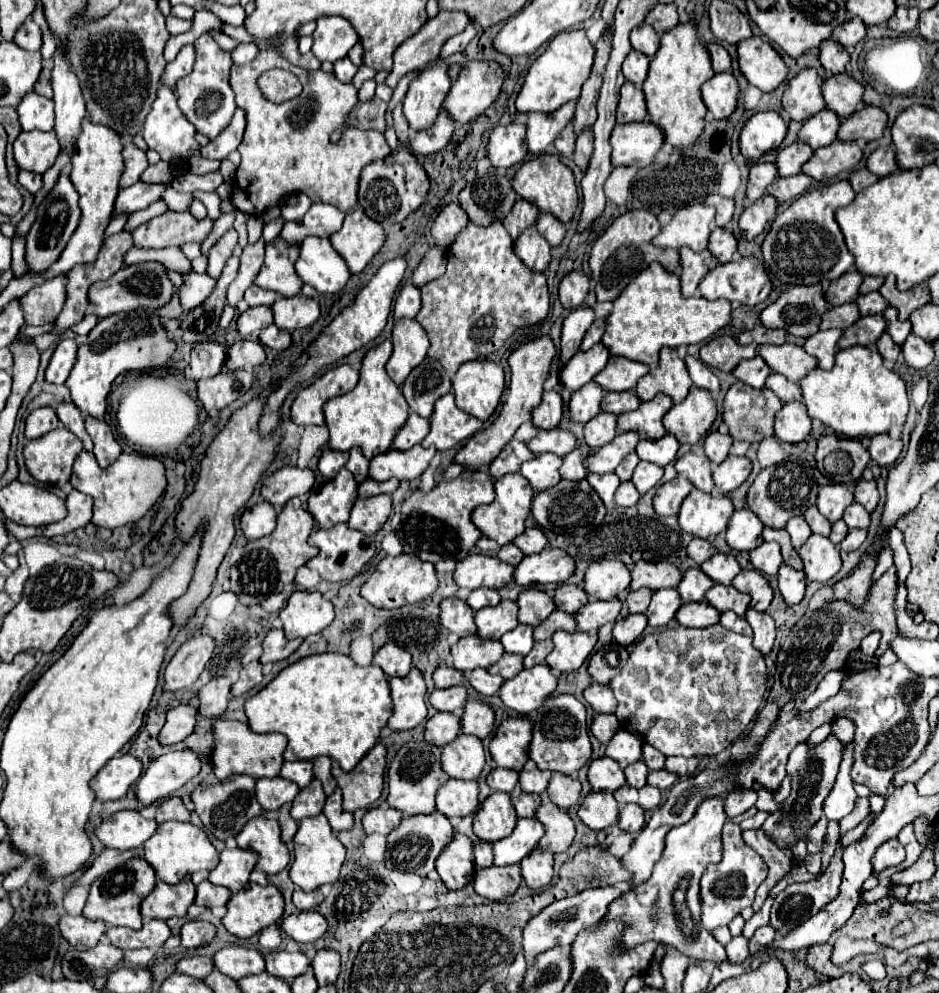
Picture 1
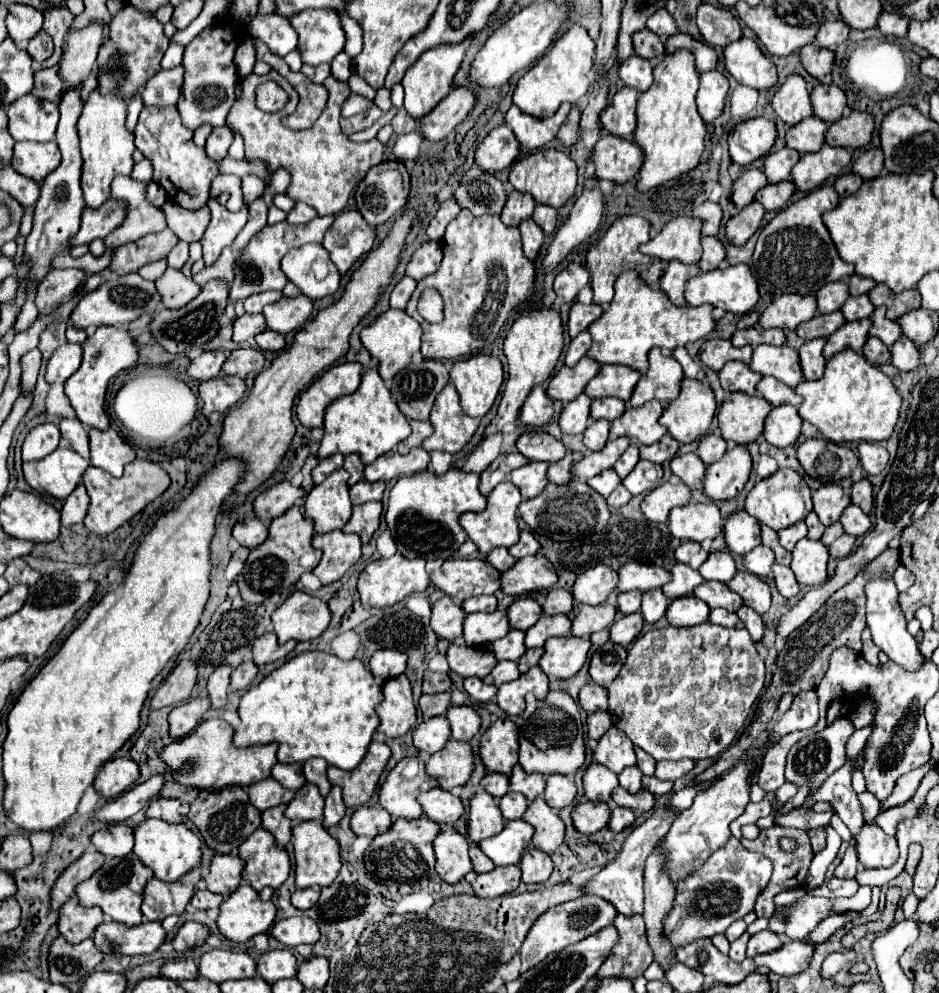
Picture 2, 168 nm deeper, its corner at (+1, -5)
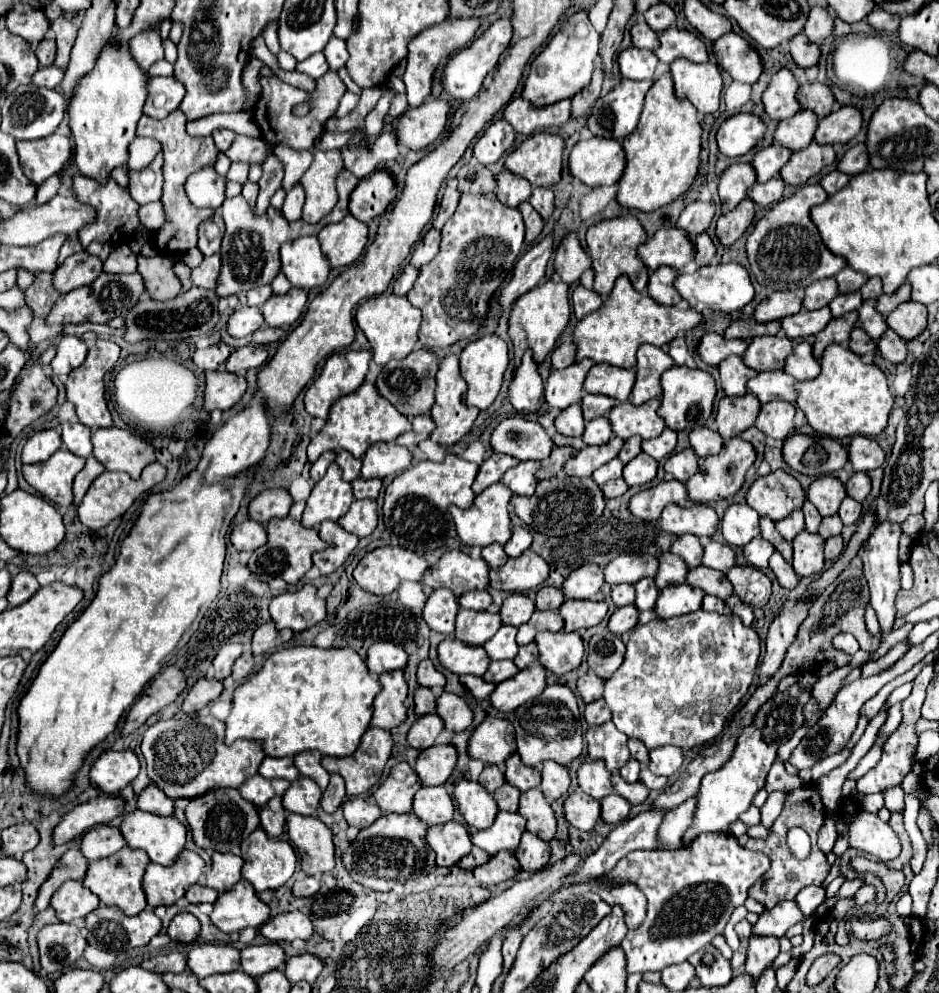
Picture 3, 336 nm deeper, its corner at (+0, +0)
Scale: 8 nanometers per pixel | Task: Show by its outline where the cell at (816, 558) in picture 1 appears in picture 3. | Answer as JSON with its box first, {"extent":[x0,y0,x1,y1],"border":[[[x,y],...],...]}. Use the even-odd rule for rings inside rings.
{"extent":[794,531,824,577],"border":[[[802,531],[794,537],[794,571],[798,577],[814,577],[824,571],[824,539],[818,533]]]}

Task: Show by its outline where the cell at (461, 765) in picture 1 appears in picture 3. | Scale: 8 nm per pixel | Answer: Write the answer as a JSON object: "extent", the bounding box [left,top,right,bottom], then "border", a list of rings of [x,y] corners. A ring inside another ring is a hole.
{"extent":[414,745,458,785],"border":[[[434,745],[424,749],[414,765],[424,785],[444,785],[456,769],[458,751],[454,745]]]}

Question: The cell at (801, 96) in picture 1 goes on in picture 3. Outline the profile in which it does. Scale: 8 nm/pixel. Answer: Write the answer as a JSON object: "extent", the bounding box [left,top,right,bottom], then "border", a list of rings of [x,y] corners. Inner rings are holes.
{"extent":[762,67,802,121],"border":[[[784,67],[778,73],[774,73],[768,89],[762,95],[762,103],[766,107],[766,113],[776,121],[784,121],[784,119],[794,117],[802,109],[802,105],[796,99],[798,87],[800,85],[790,69]]]}

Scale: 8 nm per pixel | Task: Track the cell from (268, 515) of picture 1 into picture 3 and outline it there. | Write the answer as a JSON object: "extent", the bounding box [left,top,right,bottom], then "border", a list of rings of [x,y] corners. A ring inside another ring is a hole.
{"extent":[230,519,266,551],"border":[[[246,519],[244,523],[236,525],[230,533],[230,541],[238,551],[256,551],[266,543],[266,529],[252,519]]]}

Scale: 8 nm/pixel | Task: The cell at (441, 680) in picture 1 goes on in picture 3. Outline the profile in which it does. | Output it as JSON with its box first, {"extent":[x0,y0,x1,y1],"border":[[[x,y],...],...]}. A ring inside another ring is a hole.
{"extent":[418,659,446,687],"border":[[[424,659],[418,665],[418,683],[422,687],[444,687],[446,685],[446,677],[434,667],[434,663],[430,659]]]}

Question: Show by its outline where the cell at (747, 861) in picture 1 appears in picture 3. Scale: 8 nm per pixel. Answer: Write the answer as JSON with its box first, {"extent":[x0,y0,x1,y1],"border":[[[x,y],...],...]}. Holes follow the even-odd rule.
{"extent":[608,833,770,973],"border":[[[702,833],[690,845],[668,853],[668,851],[634,851],[620,859],[610,873],[608,883],[636,883],[646,899],[648,913],[642,921],[642,927],[630,929],[626,939],[622,941],[622,949],[626,953],[626,969],[628,973],[644,973],[644,971],[662,971],[672,963],[682,963],[696,951],[700,951],[714,935],[724,931],[732,911],[738,905],[744,905],[748,899],[748,889],[770,869],[770,859],[758,851],[750,851],[740,847],[736,837],[730,833]]]}

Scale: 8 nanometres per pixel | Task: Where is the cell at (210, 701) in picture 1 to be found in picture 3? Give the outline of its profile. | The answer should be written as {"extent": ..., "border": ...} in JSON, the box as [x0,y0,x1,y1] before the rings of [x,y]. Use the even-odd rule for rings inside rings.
{"extent":[214,645,242,681],"border":[[[224,645],[218,651],[218,655],[214,659],[214,669],[216,669],[214,677],[218,681],[224,681],[232,673],[232,665],[240,657],[240,653],[242,653],[242,645]]]}

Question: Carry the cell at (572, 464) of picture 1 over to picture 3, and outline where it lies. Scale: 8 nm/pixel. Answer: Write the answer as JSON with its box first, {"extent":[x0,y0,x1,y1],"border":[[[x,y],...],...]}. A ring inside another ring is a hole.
{"extent":[536,447,570,479],"border":[[[554,447],[554,451],[550,453],[550,457],[546,457],[542,461],[542,467],[538,469],[536,477],[542,479],[552,479],[554,475],[558,475],[564,467],[564,463],[570,459],[570,449],[568,447]]]}

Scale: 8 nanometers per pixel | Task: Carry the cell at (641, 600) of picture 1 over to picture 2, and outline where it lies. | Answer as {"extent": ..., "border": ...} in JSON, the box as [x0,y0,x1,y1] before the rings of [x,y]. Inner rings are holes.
{"extent":[617,590,641,614],"border":[[[631,590],[631,592],[623,592],[617,598],[617,608],[623,614],[633,614],[641,610],[641,592],[639,590]]]}

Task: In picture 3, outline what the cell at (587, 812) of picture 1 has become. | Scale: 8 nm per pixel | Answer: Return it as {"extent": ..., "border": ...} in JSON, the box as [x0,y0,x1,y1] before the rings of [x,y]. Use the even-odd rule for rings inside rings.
{"extent":[564,791,600,831],"border":[[[574,791],[564,801],[564,815],[570,825],[580,831],[590,831],[600,819],[600,801],[582,791]]]}

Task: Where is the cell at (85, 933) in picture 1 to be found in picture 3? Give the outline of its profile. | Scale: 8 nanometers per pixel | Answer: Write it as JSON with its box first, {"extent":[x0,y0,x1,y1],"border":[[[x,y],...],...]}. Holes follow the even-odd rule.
{"extent":[52,881,100,923],"border":[[[66,881],[52,897],[52,907],[56,909],[56,917],[62,923],[70,923],[72,919],[84,919],[90,911],[98,909],[100,899],[90,893],[80,881]]]}

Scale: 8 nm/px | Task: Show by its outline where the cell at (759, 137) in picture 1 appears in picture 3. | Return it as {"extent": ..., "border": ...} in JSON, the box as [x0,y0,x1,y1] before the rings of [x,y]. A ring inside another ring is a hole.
{"extent":[718,113,766,157],"border":[[[740,113],[726,119],[718,129],[720,153],[728,157],[742,157],[752,151],[766,135],[766,123],[752,113]]]}

